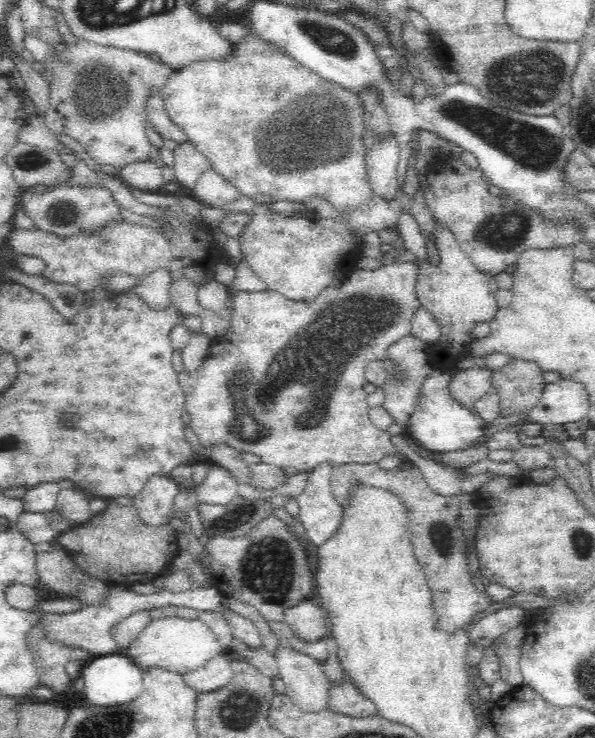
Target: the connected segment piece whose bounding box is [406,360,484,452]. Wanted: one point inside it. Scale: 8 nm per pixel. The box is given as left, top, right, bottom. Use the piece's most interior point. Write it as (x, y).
(439, 422)

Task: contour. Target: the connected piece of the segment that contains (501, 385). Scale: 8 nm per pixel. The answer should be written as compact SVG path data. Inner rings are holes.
M506 360L490 376L490 390L498 396L498 418L528 416L544 392L542 370L528 360Z

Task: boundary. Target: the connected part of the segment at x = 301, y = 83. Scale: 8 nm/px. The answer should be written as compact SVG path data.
M250 40L236 48L238 62L226 62L226 66L198 62L174 72L162 96L168 116L210 162L210 168L232 182L242 198L268 196L278 202L310 202L314 196L324 196L338 210L356 208L374 196L366 176L366 128L360 100L320 80L294 58L278 54L274 46L268 48L258 40Z

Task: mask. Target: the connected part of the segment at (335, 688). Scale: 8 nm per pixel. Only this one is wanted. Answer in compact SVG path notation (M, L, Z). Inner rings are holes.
M348 680L330 682L326 704L330 710L348 716L374 716L374 706Z

